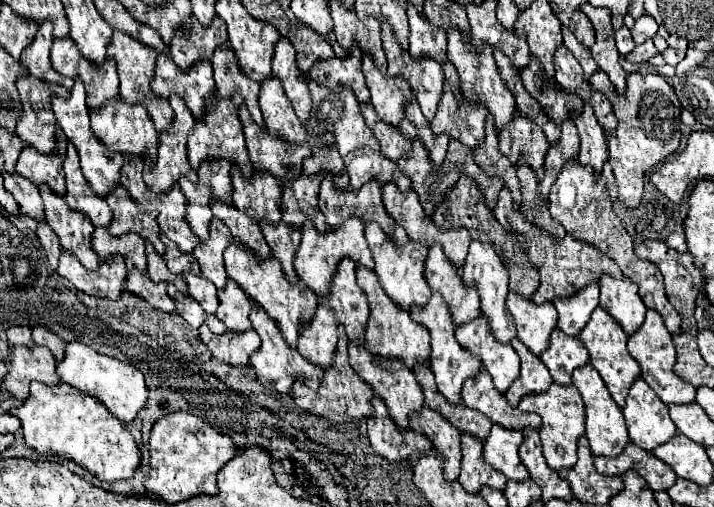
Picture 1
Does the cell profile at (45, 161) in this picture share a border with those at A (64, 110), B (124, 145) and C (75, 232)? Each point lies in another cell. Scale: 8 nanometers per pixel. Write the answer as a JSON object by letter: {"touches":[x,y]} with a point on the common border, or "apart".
{"A":{"touches":[63,132]},"B":"apart","C":{"touches":[50,188]}}

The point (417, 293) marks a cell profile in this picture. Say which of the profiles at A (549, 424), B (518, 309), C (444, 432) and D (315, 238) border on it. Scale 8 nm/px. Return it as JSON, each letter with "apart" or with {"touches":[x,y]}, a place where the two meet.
{"A":"apart","B":"apart","C":"apart","D":{"touches":[368,245]}}

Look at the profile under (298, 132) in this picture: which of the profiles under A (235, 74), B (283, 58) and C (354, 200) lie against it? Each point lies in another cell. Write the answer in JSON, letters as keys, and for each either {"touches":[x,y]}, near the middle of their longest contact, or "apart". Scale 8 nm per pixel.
{"A":{"touches":[259,105]},"B":{"touches":[289,98]},"C":"apart"}

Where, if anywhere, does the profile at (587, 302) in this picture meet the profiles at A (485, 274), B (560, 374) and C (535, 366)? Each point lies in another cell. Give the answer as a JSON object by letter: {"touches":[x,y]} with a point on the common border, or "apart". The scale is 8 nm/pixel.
{"A":"apart","B":{"touches":[566,333]},"C":"apart"}

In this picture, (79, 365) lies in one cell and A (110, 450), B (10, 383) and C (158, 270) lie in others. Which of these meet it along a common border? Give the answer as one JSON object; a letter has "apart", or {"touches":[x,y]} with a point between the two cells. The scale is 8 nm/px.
{"A":{"touches":[97,398]},"B":{"touches":[58,373]},"C":"apart"}

